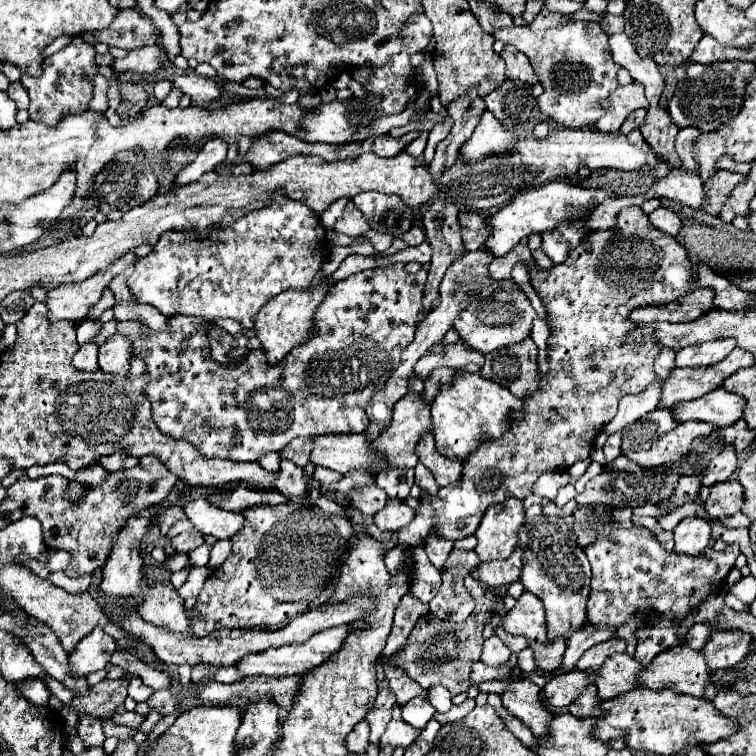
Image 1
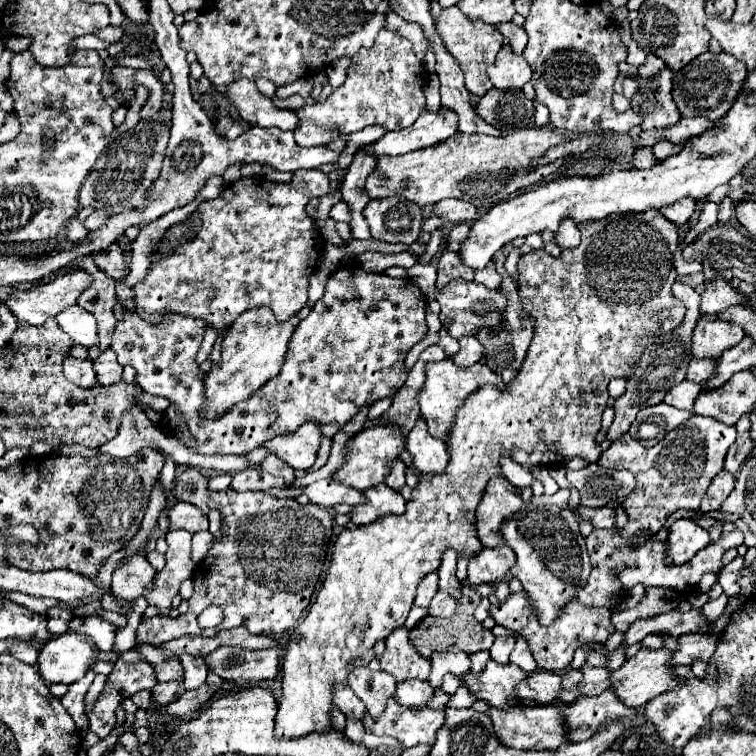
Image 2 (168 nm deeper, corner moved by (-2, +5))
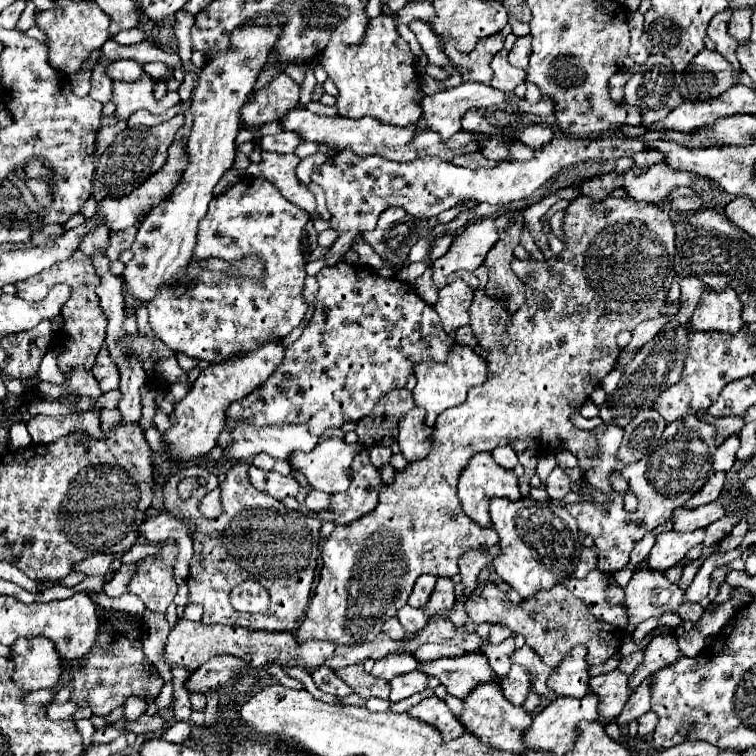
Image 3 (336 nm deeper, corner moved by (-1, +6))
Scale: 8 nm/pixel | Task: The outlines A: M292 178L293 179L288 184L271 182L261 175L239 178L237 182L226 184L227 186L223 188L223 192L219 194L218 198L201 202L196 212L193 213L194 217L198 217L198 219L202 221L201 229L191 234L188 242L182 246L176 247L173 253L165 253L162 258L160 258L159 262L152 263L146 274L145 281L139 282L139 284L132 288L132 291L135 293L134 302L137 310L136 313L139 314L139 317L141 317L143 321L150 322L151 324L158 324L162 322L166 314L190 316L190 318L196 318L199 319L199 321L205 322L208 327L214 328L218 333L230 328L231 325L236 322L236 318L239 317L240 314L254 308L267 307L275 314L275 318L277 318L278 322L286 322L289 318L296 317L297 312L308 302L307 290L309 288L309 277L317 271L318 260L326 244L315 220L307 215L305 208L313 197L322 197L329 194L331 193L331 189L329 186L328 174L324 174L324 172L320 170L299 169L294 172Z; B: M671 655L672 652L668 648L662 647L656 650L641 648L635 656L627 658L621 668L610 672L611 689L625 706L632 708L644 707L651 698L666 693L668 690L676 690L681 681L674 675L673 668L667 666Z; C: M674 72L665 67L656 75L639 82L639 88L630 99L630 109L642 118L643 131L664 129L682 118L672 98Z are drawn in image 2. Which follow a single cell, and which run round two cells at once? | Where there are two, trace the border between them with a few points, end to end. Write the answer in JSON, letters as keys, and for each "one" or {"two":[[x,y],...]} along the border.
{"A":"one","B":"one","C":"one"}

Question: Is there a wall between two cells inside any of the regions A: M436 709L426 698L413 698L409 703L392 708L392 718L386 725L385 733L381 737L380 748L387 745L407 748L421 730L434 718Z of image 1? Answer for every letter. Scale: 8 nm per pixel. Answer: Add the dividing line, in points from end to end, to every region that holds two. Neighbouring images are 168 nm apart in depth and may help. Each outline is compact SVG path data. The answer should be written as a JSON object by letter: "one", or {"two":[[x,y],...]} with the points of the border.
{"A":{"two":[[400,707],[401,717],[408,724],[420,730]]}}

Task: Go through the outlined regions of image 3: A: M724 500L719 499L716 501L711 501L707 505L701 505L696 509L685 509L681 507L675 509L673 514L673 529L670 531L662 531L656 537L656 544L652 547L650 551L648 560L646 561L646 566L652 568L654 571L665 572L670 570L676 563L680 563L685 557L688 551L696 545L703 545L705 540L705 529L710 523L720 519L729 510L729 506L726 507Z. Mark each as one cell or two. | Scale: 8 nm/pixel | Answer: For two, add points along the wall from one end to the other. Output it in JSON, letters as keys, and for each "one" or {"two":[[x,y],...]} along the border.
{"A":{"two":[[673,528],[679,531],[703,528]]}}

